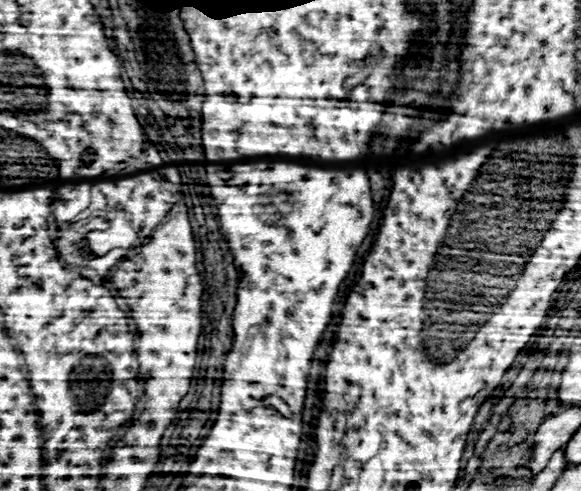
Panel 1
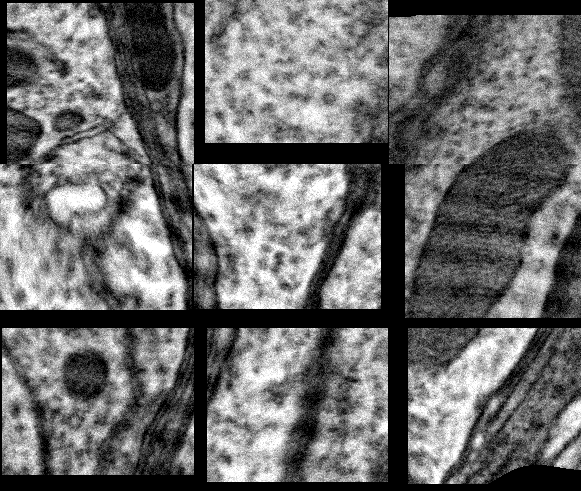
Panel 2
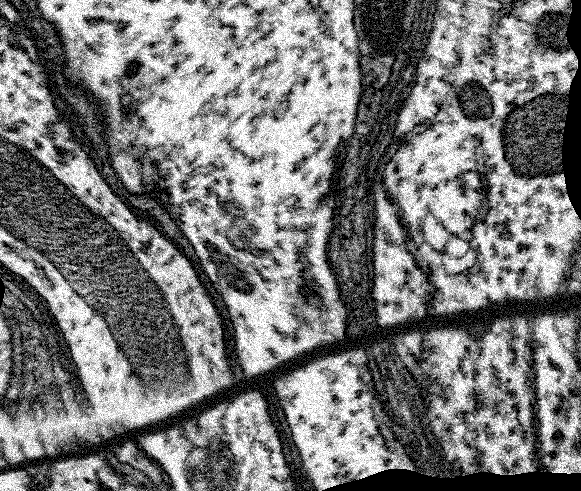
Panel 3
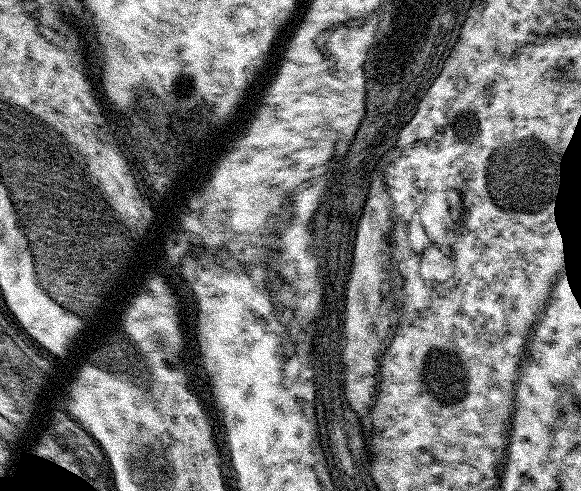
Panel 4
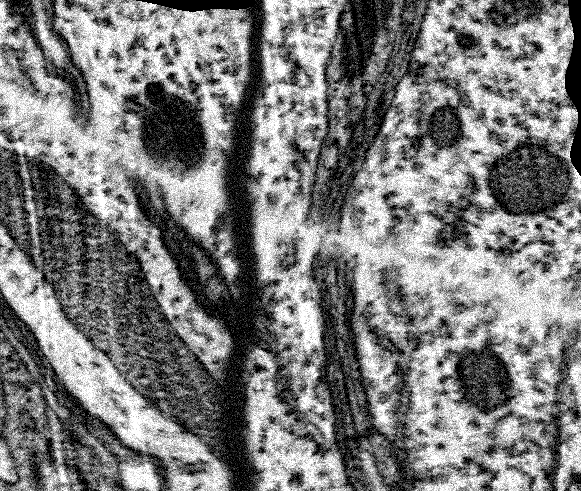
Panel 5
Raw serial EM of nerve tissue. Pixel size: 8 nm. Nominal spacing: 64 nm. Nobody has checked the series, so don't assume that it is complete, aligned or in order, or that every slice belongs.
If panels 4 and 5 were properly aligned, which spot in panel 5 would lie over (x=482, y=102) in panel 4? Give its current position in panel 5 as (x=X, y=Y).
(x=459, y=101)

